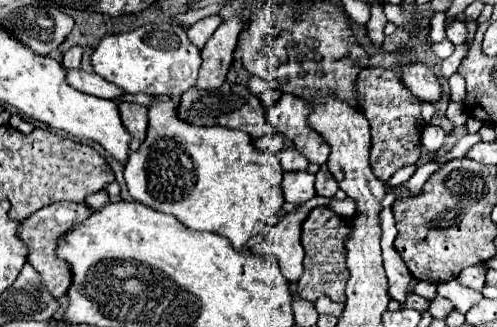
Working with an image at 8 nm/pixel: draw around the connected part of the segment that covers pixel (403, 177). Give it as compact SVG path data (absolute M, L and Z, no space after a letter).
M406 166L406 168L400 168L390 180L388 180L388 186L394 186L394 184L400 184L400 182L406 182L412 174L416 172L416 166Z

